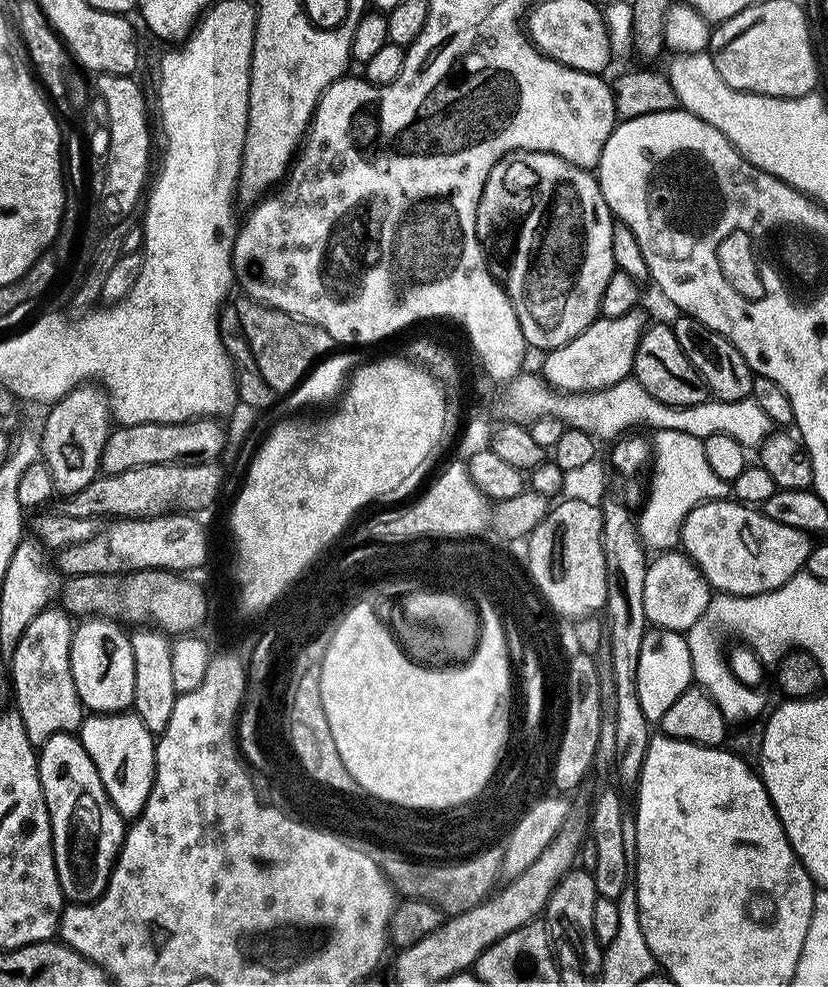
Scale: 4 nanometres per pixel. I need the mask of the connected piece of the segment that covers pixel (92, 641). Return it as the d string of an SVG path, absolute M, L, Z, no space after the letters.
M88 618L85 624L77 623L72 633L70 646L70 670L74 674L74 686L85 709L92 714L127 712L134 698L134 650L131 639L108 618Z

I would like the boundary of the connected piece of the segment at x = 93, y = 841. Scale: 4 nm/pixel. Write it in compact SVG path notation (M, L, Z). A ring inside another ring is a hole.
M59 732L43 741L38 748L38 774L44 801L48 807L48 817L52 827L52 853L58 870L58 882L64 891L65 901L73 905L91 904L106 890L112 866L120 852L120 843L124 840L126 824L114 810L106 790L102 786L102 778L96 776L96 767L86 754L79 735L71 732Z

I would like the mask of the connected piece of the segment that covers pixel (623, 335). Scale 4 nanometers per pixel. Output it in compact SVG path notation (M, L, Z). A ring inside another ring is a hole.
M633 310L625 316L597 318L582 334L561 346L551 349L544 360L542 376L553 389L564 394L587 394L602 388L614 386L620 380L633 375L632 363L636 347L644 334L646 321L640 310Z

